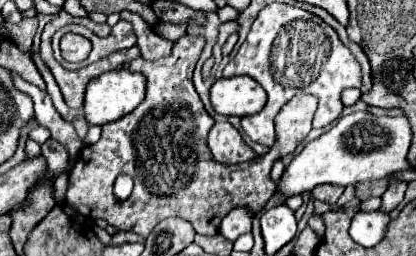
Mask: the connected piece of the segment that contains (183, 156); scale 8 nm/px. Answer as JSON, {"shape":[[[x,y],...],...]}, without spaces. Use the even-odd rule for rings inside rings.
{"shape":[[[182,36],[172,48],[172,56],[154,62],[134,58],[128,64],[128,70],[138,70],[148,78],[146,98],[124,118],[104,124],[102,138],[92,146],[84,146],[70,170],[66,202],[82,216],[104,218],[110,226],[136,232],[144,238],[158,222],[178,216],[188,220],[198,234],[214,236],[230,210],[242,206],[258,214],[274,196],[276,184],[270,180],[272,164],[280,156],[292,154],[308,136],[318,100],[310,94],[296,94],[282,106],[274,118],[276,144],[268,154],[236,166],[218,164],[206,144],[214,120],[204,110],[192,84],[192,72],[202,46],[204,38]],[[122,172],[132,176],[134,192],[126,202],[116,202],[112,186]]]}

